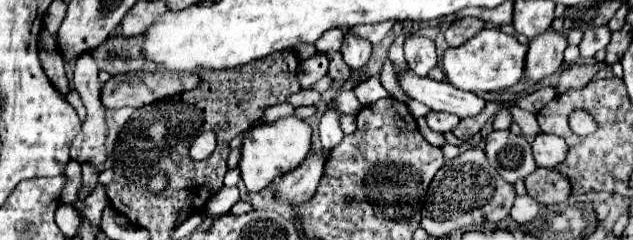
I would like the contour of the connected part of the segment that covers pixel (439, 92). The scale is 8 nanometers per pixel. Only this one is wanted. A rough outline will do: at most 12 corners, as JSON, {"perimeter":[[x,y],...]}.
{"perimeter":[[418,77],[398,81],[410,99],[460,119],[478,117],[486,105],[476,93],[446,81]]}

